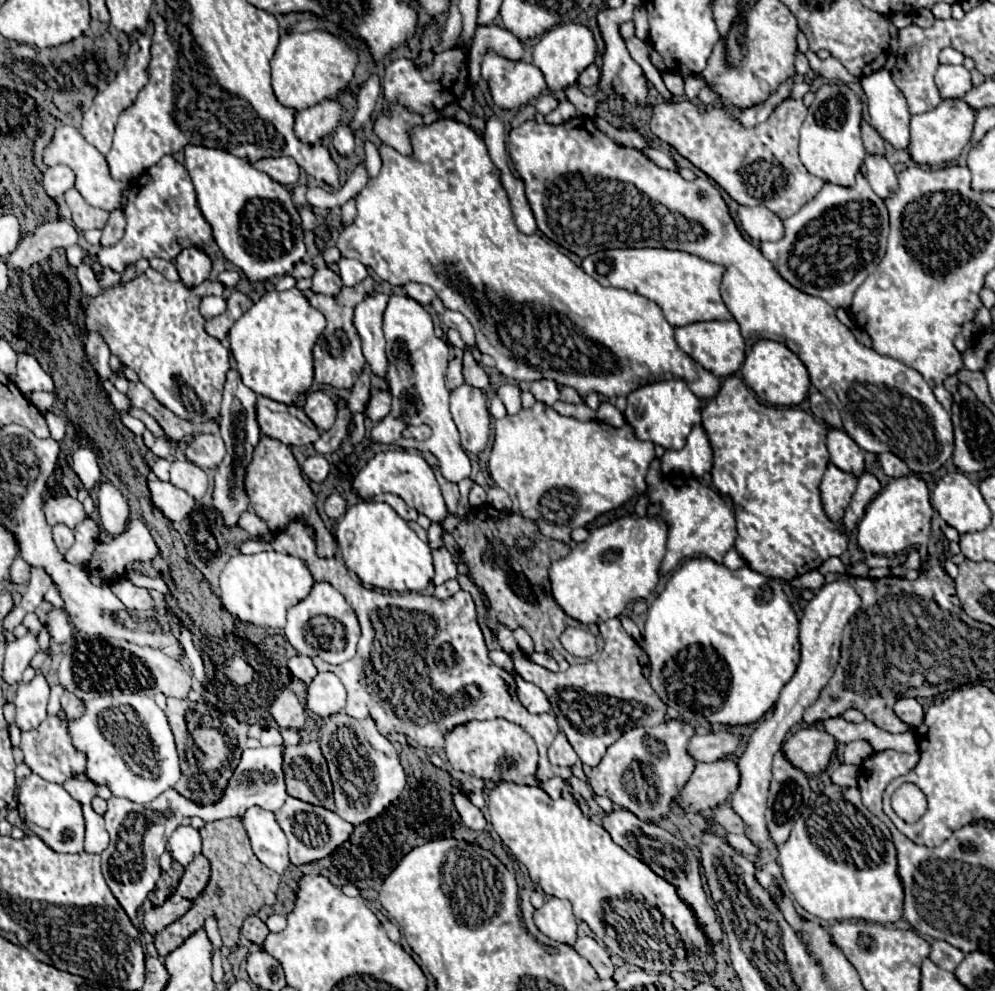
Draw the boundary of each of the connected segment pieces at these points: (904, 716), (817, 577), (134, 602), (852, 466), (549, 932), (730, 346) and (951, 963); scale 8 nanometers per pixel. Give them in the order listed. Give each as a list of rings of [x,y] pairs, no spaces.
[[[901,698],[901,700],[897,700],[893,710],[911,728],[919,728],[923,724],[923,708],[921,708],[921,704],[915,698]]]
[[[819,570],[807,572],[807,574],[799,576],[797,580],[799,580],[799,586],[801,586],[801,588],[809,588],[809,590],[813,590],[813,592],[817,592],[817,590],[825,584],[825,576],[823,576]]]
[[[119,578],[119,580],[111,582],[111,592],[125,604],[125,608],[149,610],[153,606],[149,592],[145,588],[133,586],[127,578]]]
[[[839,428],[827,430],[827,450],[831,454],[831,462],[845,472],[853,472],[861,476],[865,470],[865,452],[855,444],[855,440]]]
[[[559,898],[547,900],[543,908],[535,910],[535,924],[551,940],[569,946],[573,946],[577,940],[577,920],[567,900],[559,900]]]
[[[711,320],[711,322],[693,322],[681,328],[675,328],[675,340],[679,348],[695,358],[703,368],[713,372],[719,378],[731,376],[739,370],[745,360],[745,340],[739,332],[739,324],[735,320]]]
[[[935,940],[933,946],[931,946],[931,956],[929,956],[939,968],[943,970],[949,970],[953,972],[959,962],[963,960],[963,952],[955,946],[951,946],[949,942],[943,942],[943,940]]]

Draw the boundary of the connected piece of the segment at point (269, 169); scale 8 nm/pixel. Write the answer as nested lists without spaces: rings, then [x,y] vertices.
[[[279,156],[279,158],[261,158],[253,162],[253,168],[265,172],[269,178],[283,186],[293,186],[299,180],[299,166],[293,158]]]

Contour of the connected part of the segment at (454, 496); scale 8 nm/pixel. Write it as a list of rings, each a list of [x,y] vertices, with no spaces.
[[[433,466],[433,468],[435,468],[435,476],[437,476],[437,480],[439,480],[439,486],[441,486],[443,498],[445,498],[445,502],[447,502],[447,508],[449,508],[449,512],[455,512],[457,502],[459,502],[459,490],[457,490],[455,484],[449,484],[449,482],[441,476],[441,472],[439,472],[437,466]]]

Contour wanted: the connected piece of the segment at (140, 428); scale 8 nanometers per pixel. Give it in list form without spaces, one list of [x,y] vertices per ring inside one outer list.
[[[123,414],[121,420],[123,420],[123,424],[125,424],[135,436],[141,436],[141,434],[145,432],[145,424],[143,424],[139,418],[133,418],[133,416],[129,416],[129,414]]]

